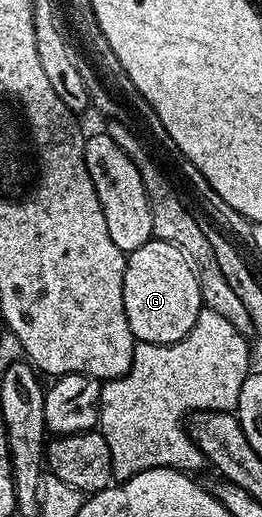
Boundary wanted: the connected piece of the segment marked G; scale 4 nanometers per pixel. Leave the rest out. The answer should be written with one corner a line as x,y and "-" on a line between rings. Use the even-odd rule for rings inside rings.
156,238
139,246
139,250
128,253
123,274
123,306
127,310
127,322
133,331
134,341
142,344
174,344
182,340
191,326
195,326
195,318
203,307
199,282
188,258
175,246

